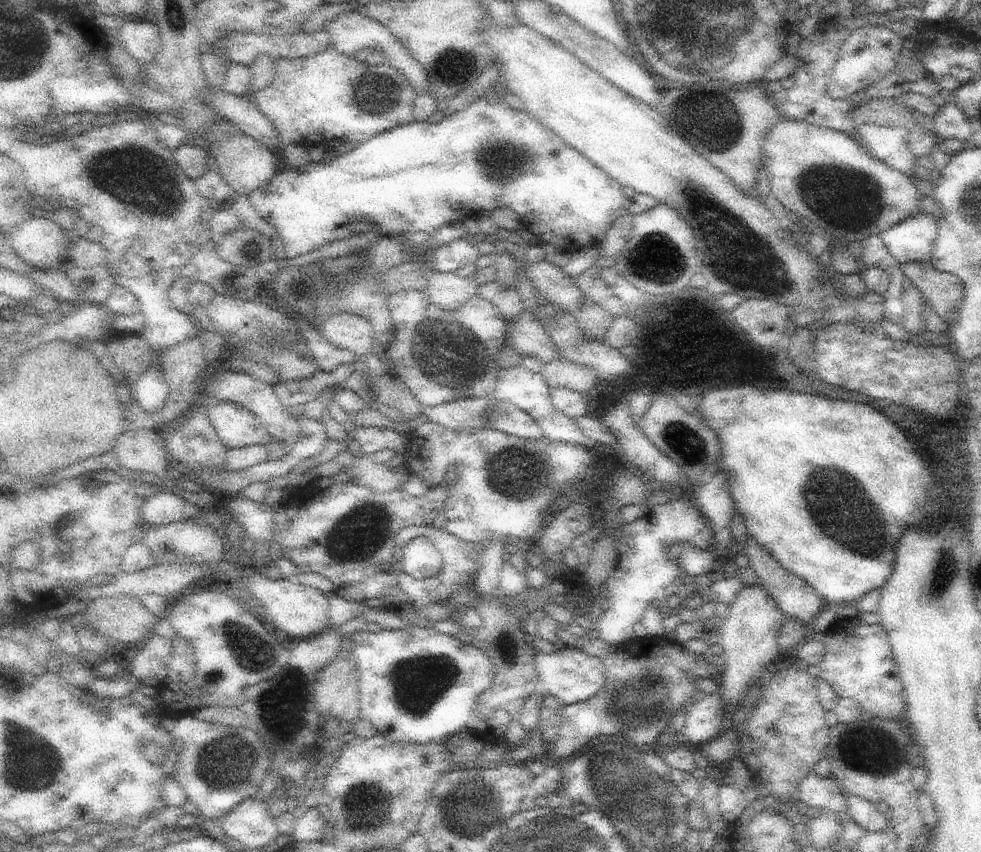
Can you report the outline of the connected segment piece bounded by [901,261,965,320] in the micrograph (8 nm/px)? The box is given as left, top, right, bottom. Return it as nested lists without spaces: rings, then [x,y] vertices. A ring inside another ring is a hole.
[[[910,261],[901,264],[901,269],[941,319],[946,320],[948,312],[959,309],[965,290],[957,276],[939,271],[930,261]]]

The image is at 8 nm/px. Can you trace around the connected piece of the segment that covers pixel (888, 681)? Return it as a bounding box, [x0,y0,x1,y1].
[818,616,904,719]

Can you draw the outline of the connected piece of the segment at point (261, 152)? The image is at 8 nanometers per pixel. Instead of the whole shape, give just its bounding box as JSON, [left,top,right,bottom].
[205,123,281,197]

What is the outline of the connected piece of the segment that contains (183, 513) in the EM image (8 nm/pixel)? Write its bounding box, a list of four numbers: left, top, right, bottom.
[143,488,200,526]

